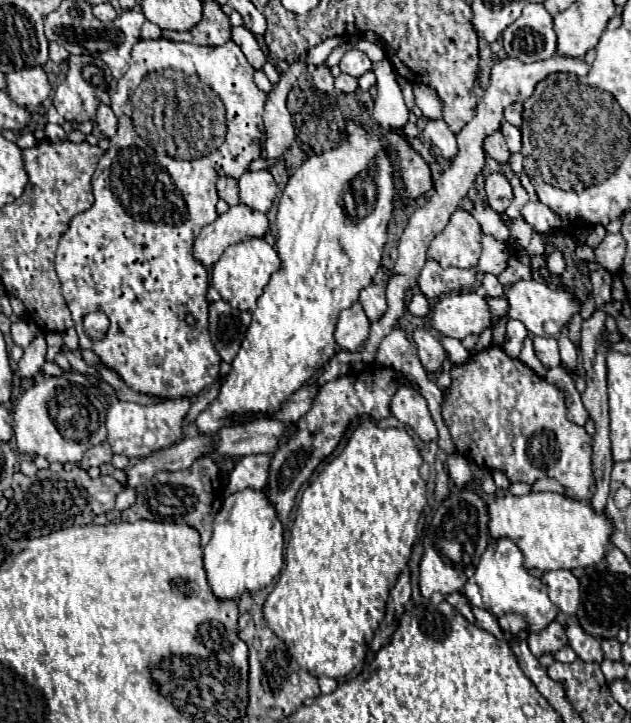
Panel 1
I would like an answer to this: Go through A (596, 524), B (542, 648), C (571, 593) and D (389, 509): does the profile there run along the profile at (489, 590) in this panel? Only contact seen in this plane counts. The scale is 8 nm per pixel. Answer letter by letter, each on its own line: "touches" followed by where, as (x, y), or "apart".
A: touches (516, 545)
B: touches (543, 629)
C: touches (549, 597)
D: apart

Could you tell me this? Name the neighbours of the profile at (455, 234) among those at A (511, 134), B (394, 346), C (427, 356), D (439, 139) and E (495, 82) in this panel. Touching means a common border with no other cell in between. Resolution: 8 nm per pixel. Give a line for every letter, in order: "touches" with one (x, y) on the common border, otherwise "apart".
A: apart
B: apart
C: apart
D: apart
E: touches (440, 231)

